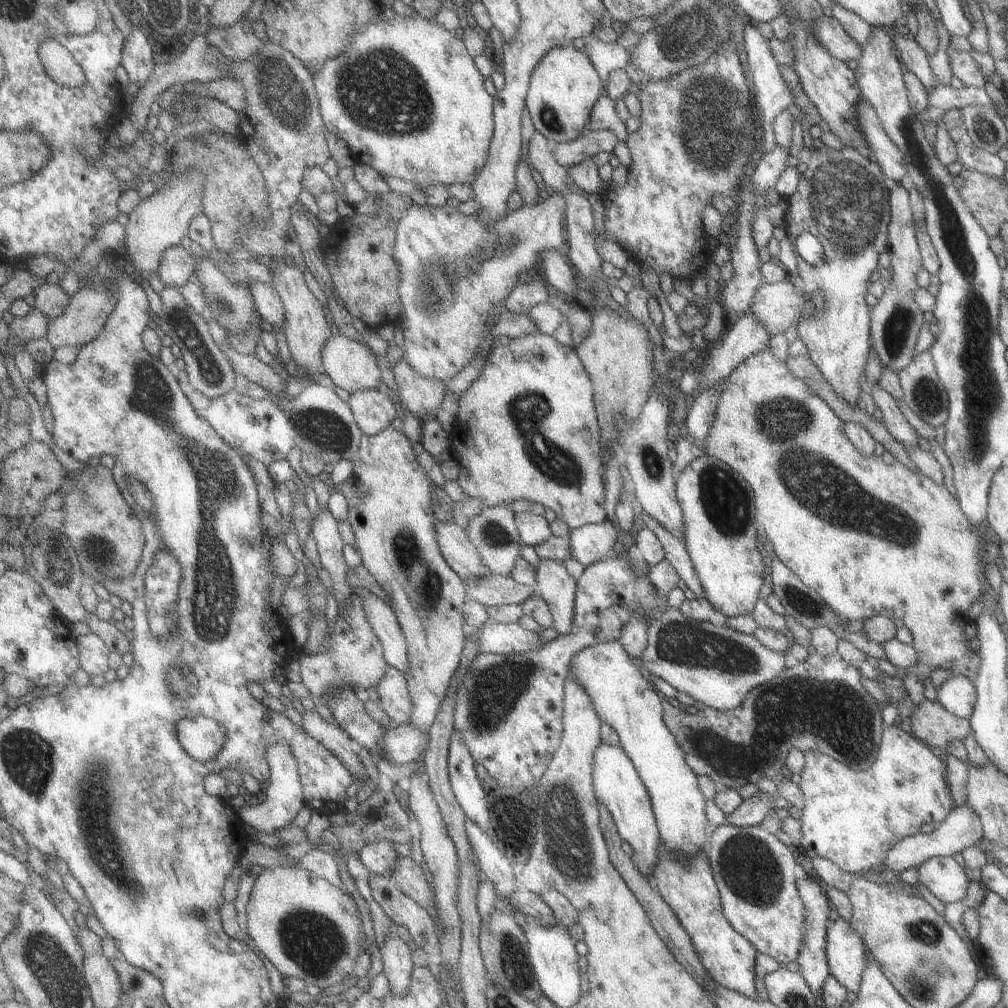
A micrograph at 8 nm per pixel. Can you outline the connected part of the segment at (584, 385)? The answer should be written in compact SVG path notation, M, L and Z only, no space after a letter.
M528 334L509 338L507 344L497 342L493 352L490 352L489 362L485 363L485 368L481 371L481 376L476 380L470 390L462 396L460 401L458 428L464 430L464 436L456 440L456 444L464 442L467 450L451 449L454 460L458 461L461 475L457 480L462 486L462 490L474 498L478 498L484 507L511 505L516 500L529 500L538 502L554 510L558 519L571 528L575 529L588 524L604 522L608 519L604 506L603 496L605 495L605 482L603 481L602 466L602 443L600 442L601 427L598 426L595 404L593 401L592 382L584 368L582 362L575 353L574 347L567 347L560 344L553 335Z

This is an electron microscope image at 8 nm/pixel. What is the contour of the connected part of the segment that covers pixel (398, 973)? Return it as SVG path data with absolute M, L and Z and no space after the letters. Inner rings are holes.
M395 929L388 934L388 940L381 948L381 956L383 959L383 973L390 979L392 984L391 993L398 998L406 996L410 986L414 969L417 967L413 959L413 951L410 944L400 938Z

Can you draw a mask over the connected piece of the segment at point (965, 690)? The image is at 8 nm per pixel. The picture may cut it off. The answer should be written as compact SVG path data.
M950 675L936 688L936 700L942 708L963 719L969 719L976 704L976 688L966 676Z

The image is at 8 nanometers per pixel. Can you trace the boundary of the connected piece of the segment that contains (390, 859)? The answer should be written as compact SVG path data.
M390 840L382 842L372 842L364 850L357 852L358 858L364 864L371 874L386 874L396 870L398 866L398 850L394 848L394 843Z

